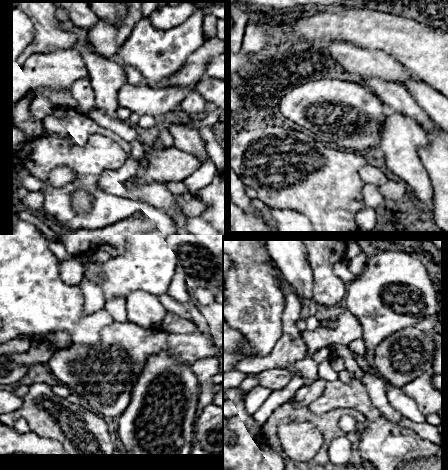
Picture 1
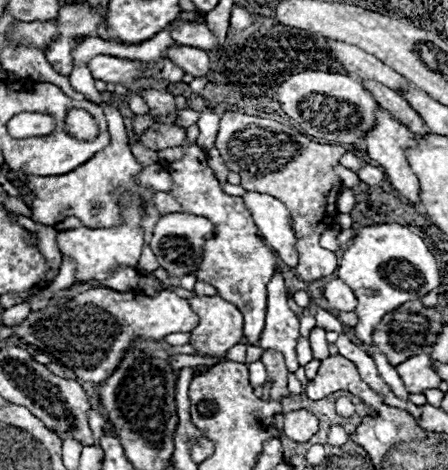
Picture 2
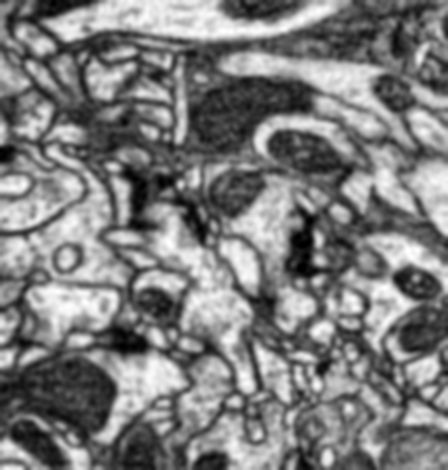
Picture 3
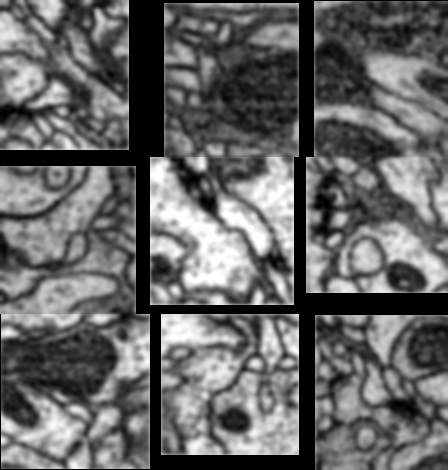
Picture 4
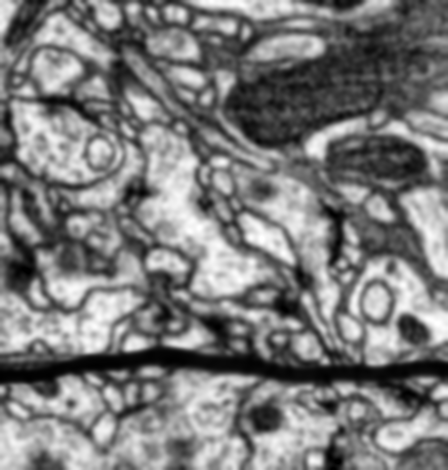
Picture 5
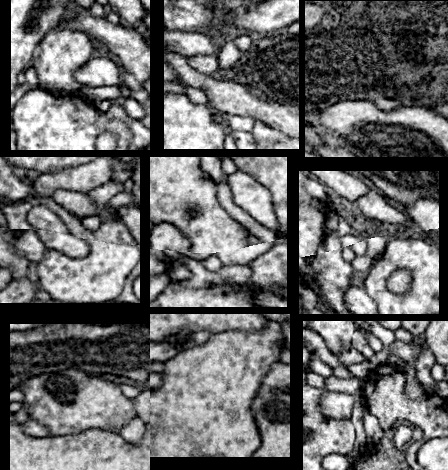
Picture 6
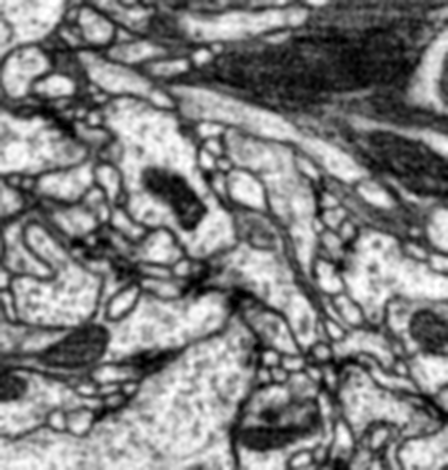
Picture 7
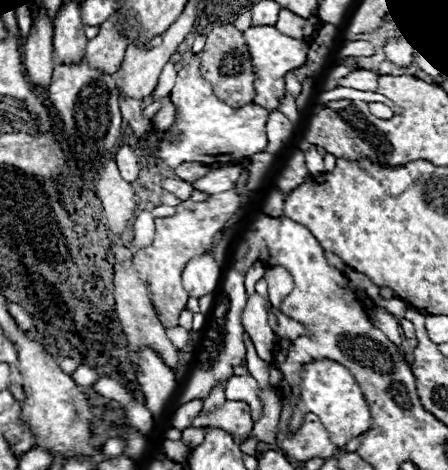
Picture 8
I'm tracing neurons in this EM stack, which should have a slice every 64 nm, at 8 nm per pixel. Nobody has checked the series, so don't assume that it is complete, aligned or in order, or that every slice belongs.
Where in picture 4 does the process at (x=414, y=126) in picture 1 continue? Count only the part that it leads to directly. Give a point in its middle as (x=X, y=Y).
(x=406, y=169)

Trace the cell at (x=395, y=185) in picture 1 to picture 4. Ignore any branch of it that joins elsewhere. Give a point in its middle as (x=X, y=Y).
(x=366, y=179)

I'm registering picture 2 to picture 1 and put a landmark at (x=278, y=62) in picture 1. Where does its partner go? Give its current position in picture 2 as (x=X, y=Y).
(x=268, y=46)

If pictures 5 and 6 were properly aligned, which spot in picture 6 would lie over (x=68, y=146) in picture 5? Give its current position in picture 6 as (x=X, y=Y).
(x=73, y=139)

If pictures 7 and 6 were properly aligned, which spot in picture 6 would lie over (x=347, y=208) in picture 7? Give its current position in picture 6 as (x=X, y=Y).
(x=347, y=224)

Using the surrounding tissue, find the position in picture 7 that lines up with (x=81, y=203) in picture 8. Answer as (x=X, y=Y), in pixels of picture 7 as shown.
(x=347, y=123)

